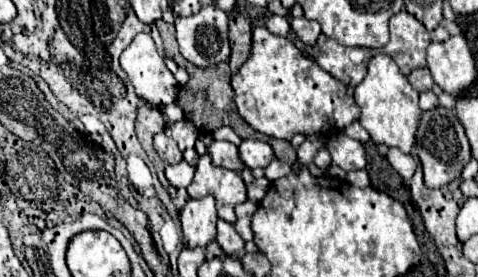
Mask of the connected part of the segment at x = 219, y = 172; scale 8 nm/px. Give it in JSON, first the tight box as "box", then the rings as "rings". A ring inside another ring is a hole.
{"box":[187,154,247,224],"rings":[[[203,154],[199,158],[195,168],[195,178],[189,184],[187,192],[191,198],[203,198],[207,194],[215,196],[219,218],[231,224],[235,222],[235,206],[247,200],[245,184],[239,172],[213,166],[209,154]]]}

